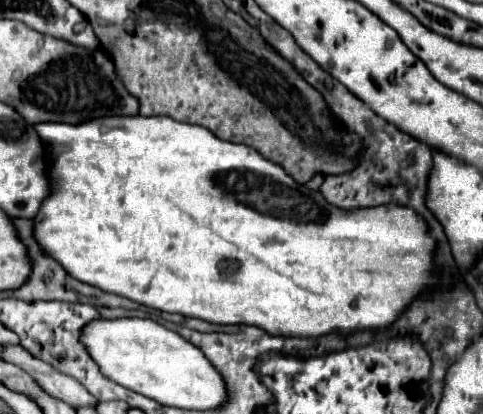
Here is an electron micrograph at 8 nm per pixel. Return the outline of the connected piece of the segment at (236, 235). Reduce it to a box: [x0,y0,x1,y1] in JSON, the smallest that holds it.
[34,116,436,336]

